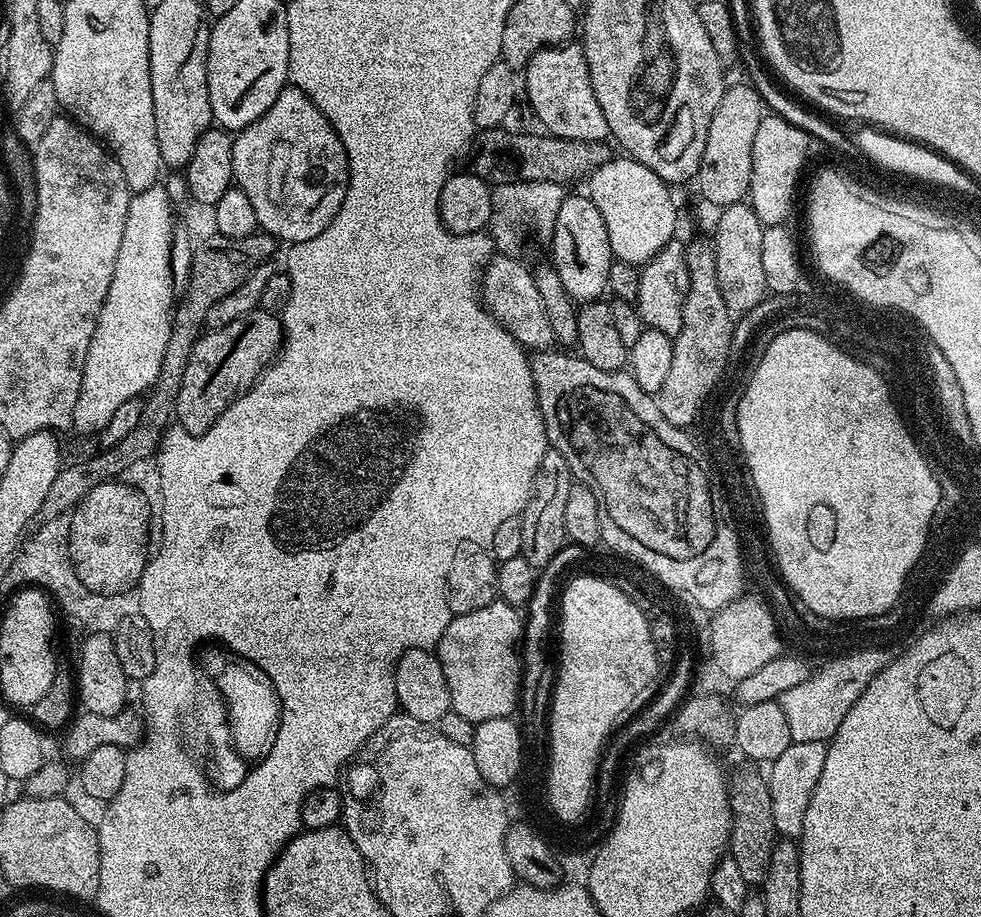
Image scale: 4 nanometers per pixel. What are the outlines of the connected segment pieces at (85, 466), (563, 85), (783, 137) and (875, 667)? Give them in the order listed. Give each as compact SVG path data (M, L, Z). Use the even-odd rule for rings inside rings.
M258 230L253 236L246 238L226 238L219 234L212 234L212 237L202 243L199 241L195 245L191 258L190 282L182 290L181 302L179 299L173 309L170 339L166 342L161 369L143 401L142 415L138 424L121 442L97 451L96 456L70 466L63 465L43 502L41 513L44 516L65 515L76 507L95 486L119 479L121 477L119 475L128 468L146 459L149 461L159 451L164 431L175 417L178 390L181 389L186 365L205 329L211 306L214 306L215 302L220 302L222 298L226 298L231 291L238 290L238 286L242 286L242 282L246 282L246 278L250 278L250 274L258 266L269 263L273 259L272 255L275 254L276 247L278 247L276 237L269 236L263 230Z
M569 42L566 44L558 44L547 48L540 48L528 60L528 63L523 65L524 82L522 78L522 92L528 95L528 104L532 107L532 112L536 115L536 120L541 124L539 127L543 129L549 136L557 136L558 138L566 138L567 140L581 140L582 142L594 142L595 140L607 141L610 133L606 126L606 114L602 114L602 106L598 106L598 98L594 98L594 86L590 86L590 70L586 66L586 58L584 57L584 49L579 43Z
M768 114L754 134L754 154L752 155L752 187L750 203L760 223L767 226L779 223L781 217L794 210L792 200L797 199L795 182L805 171L804 159L808 156L810 137L807 133L784 121L782 117Z
M882 650L863 652L859 655L850 652L846 660L840 660L839 663L825 669L817 669L806 678L806 682L786 690L786 694L782 694L778 702L782 706L782 714L786 714L792 742L797 744L831 740L838 726L842 726L842 718L850 714L850 706L858 702L866 686L870 686L874 677L888 667L889 663L889 653Z

